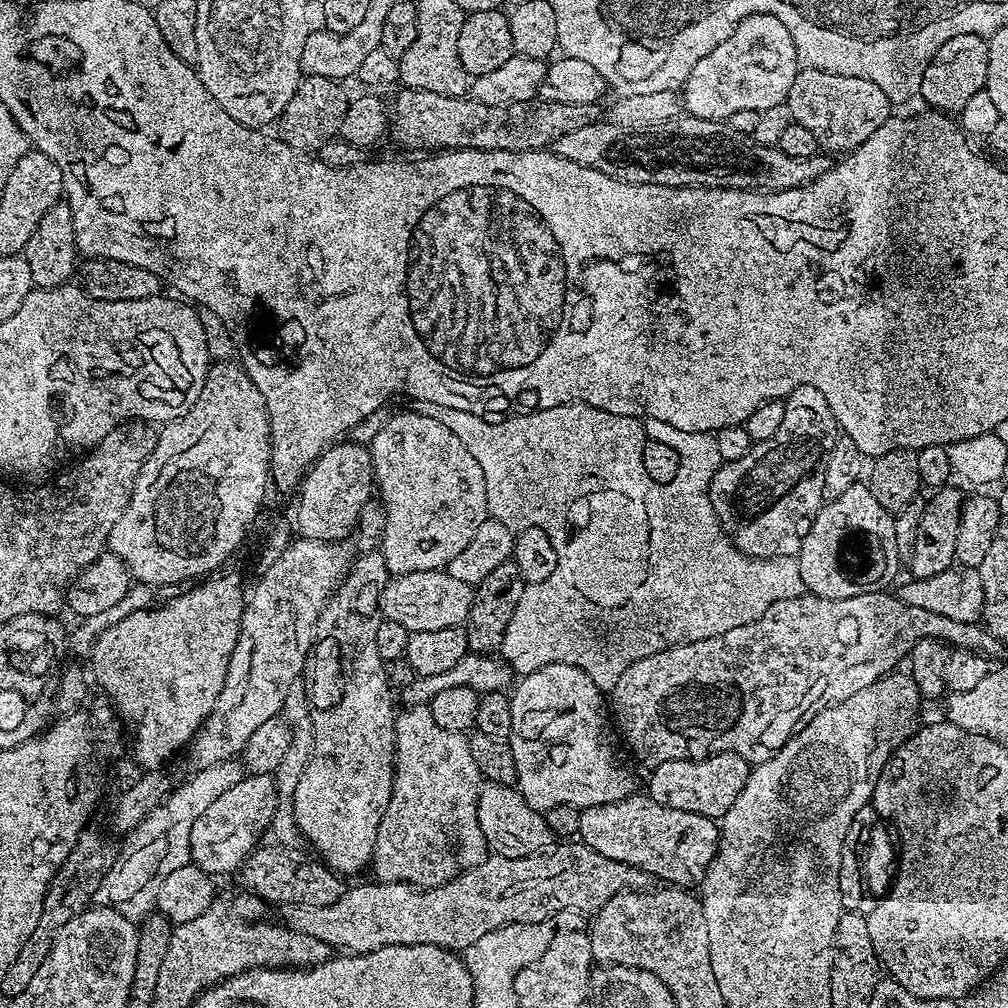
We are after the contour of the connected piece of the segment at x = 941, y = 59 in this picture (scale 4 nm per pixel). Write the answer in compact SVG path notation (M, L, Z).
M958 34L954 38L946 38L942 46L934 54L934 58L926 66L922 74L922 82L918 93L919 99L924 99L929 109L945 114L958 114L962 106L966 106L966 101L973 94L985 91L984 83L986 82L986 66L988 65L988 41L978 34Z

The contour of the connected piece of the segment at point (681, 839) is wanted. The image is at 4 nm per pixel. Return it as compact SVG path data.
M629 795L626 800L619 800L613 804L599 804L596 808L586 808L581 811L581 826L579 839L588 848L592 848L602 858L610 858L619 864L627 864L629 869L641 868L652 876L657 876L657 881L668 886L699 885L712 860L716 857L716 849L720 847L720 830L717 821L710 816L690 814L686 810L663 808L658 802L649 800L647 795Z

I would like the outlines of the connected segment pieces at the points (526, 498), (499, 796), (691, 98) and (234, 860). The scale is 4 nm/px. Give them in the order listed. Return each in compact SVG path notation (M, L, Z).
M425 400L415 401L414 408L424 416L440 420L442 426L452 424L452 428L456 428L458 438L462 438L462 446L466 446L466 450L474 454L478 466L482 466L482 478L486 478L488 515L491 519L502 522L513 530L522 528L546 530L550 542L554 542L554 554L558 554L558 566L554 574L550 574L546 582L525 584L522 598L518 598L514 606L514 618L510 618L510 626L506 626L506 634L502 638L499 655L506 661L509 669L516 671L517 668L517 673L527 674L538 670L544 664L563 661L571 657L568 656L571 652L584 652L588 644L600 644L603 640L608 654L608 664L616 670L631 664L634 660L654 654L661 648L670 648L673 644L726 634L726 630L734 630L734 626L742 626L746 622L757 620L774 602L794 598L805 591L802 574L798 570L795 559L753 559L744 555L730 539L721 523L721 517L717 516L715 510L712 509L712 503L708 497L708 484L722 463L715 439L705 439L708 440L705 444L700 444L693 450L692 465L681 469L678 480L669 484L659 484L650 478L650 474L646 474L646 466L642 466L646 433L640 425L641 421L634 416L610 414L606 410L589 404L563 404L541 412L512 414L507 418L497 419L500 420L497 424L491 424L491 419L483 416L474 414L460 416L462 410L443 408Z
M481 783L478 824L482 826L482 834L486 838L489 849L497 856L506 858L539 856L553 847L554 835L547 825L545 813L534 811L526 802L519 787L511 784Z
M772 15L747 16L734 34L719 43L692 68L682 88L685 111L703 120L727 121L739 110L764 111L787 101L800 69L793 36Z
M248 774L245 777L245 780L237 779L230 789L195 817L197 820L191 821L190 860L208 877L219 878L218 876L224 876L227 872L234 871L236 867L239 869L261 843L260 835L271 829L277 805L275 779L271 775L253 776Z

